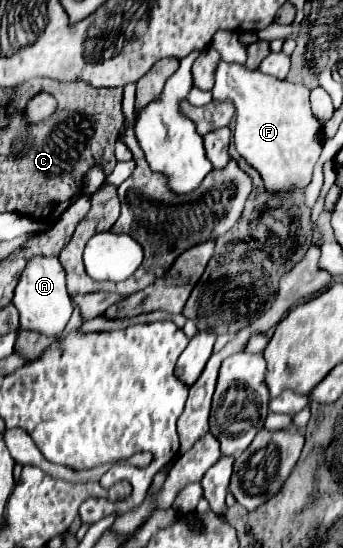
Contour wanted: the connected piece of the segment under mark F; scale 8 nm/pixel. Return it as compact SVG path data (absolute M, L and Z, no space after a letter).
M221 61L215 73L213 99L231 99L235 103L235 149L251 167L259 171L269 195L307 189L307 185L311 183L313 167L321 155L321 123L311 111L309 89L305 85L293 85L289 81L279 81L275 77L263 75L261 71L249 71L245 65L227 65L225 61Z

